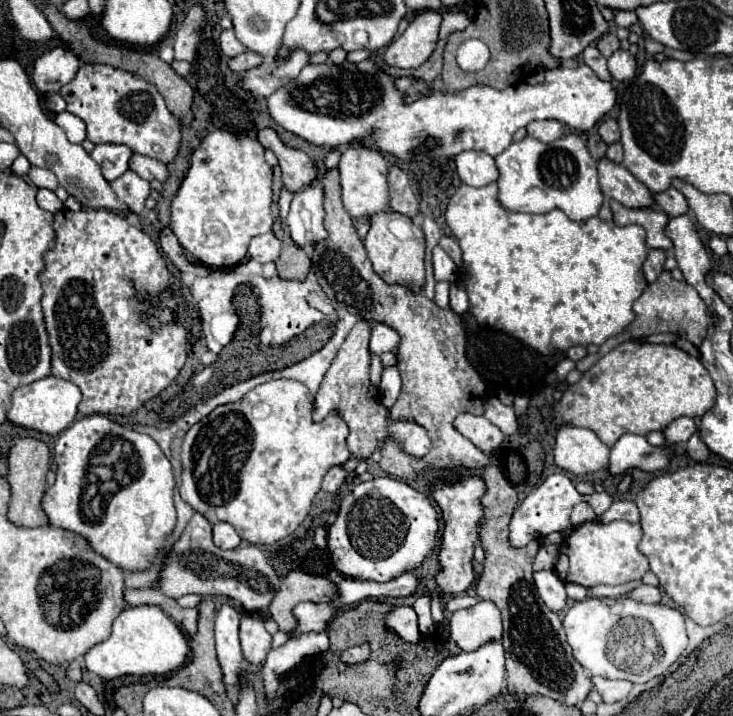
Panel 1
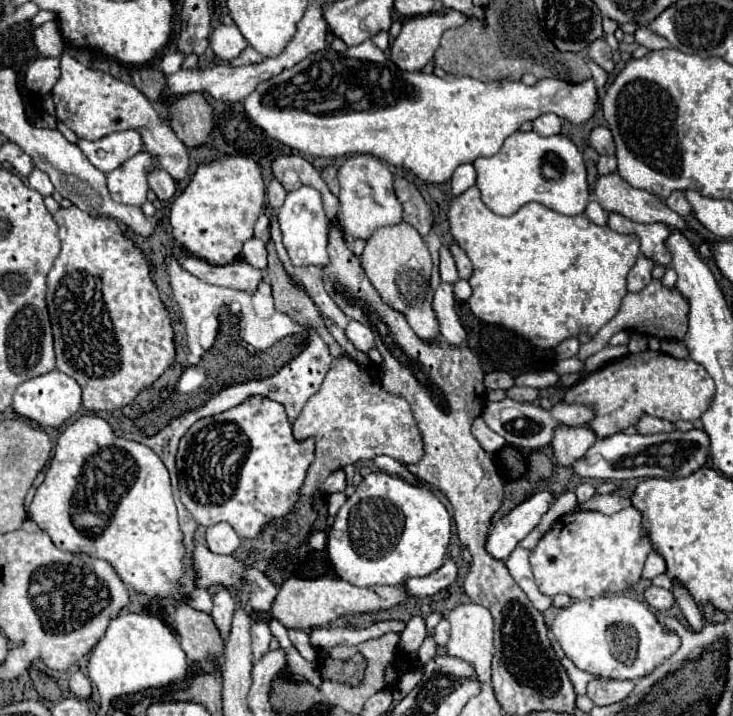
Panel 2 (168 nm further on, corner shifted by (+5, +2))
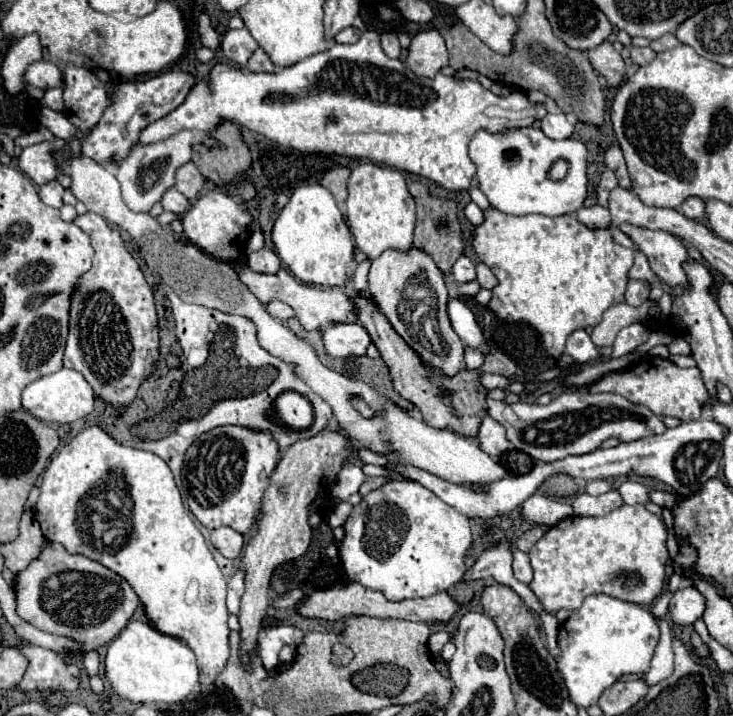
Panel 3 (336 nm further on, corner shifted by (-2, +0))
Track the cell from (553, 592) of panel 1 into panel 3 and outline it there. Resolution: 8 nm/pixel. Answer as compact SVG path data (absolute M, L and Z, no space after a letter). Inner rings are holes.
M513 550L513 574L519 582L527 584L531 582L531 564L529 564L529 556L521 550Z

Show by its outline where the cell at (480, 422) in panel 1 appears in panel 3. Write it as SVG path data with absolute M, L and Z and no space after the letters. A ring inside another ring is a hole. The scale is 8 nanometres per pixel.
M491 416L483 418L477 440L479 440L481 450L487 452L491 458L501 456L503 452L509 450L509 440L505 438L505 428L499 422L495 422Z

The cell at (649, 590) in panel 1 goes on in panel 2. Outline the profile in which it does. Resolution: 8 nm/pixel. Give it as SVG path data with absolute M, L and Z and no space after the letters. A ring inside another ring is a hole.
M650 586L644 590L644 600L654 608L654 610L666 610L674 604L674 596L670 590L664 590L664 588L656 588L656 586Z

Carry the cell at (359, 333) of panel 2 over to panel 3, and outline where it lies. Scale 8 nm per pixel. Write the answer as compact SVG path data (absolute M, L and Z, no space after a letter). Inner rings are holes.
M345 323L343 326L329 326L323 330L325 352L333 358L363 356L371 338L359 323Z

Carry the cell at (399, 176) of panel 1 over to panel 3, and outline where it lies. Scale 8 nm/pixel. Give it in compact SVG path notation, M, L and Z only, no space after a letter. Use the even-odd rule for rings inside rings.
M411 182L409 192L417 202L417 226L415 226L415 246L427 252L443 274L451 274L451 266L459 256L463 256L463 232L457 220L457 204L449 198L433 198L421 182Z

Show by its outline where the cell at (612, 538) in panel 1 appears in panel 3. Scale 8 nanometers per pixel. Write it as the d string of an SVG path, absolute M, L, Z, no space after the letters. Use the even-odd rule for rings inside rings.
M623 504L599 518L569 516L551 526L529 552L533 580L527 584L543 610L555 614L561 608L577 610L583 598L607 594L611 598L651 604L663 590L667 552L667 528L659 516L643 504Z

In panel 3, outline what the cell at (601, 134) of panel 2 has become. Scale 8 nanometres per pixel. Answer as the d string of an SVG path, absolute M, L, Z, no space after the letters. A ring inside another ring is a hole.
M611 146L611 148L605 152L605 166L615 172L621 188L631 190L631 180L629 180L629 174L627 174L627 166L625 166L625 158L623 158L621 148Z

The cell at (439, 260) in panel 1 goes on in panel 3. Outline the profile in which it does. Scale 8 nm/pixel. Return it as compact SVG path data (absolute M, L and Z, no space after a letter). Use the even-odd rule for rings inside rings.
M461 256L455 266L453 266L453 276L459 284L463 282L471 282L477 278L477 272L475 272L475 262L471 262L467 256Z

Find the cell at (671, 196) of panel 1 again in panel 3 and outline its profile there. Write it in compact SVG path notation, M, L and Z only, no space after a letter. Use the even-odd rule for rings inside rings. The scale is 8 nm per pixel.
M687 198L681 204L681 212L691 220L699 220L705 216L705 200L703 198Z

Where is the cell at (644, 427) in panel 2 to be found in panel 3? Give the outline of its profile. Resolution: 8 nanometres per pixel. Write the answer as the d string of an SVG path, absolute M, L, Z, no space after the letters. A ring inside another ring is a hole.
M585 390L565 392L559 398L555 398L553 402L549 402L547 406L523 404L523 402L505 404L505 402L497 402L497 400L489 398L487 408L489 408L489 416L493 420L497 420L507 430L507 440L517 450L521 450L521 452L529 454L533 460L541 460L541 462L555 462L565 456L589 454L589 452L597 450L601 446L601 442L607 438L617 438L619 442L635 442L641 438L663 434L663 430L667 430L667 426L659 420L659 416L655 416L647 406L633 404L619 394L589 394Z

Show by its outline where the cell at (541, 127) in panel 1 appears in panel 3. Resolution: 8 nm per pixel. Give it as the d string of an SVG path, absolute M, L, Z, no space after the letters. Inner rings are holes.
M547 112L545 118L541 120L541 130L555 140L561 138L571 138L573 134L573 126L569 124L569 120L565 118L563 112Z

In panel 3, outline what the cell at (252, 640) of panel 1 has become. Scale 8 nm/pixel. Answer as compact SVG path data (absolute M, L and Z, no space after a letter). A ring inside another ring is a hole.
M273 626L273 628L261 628L257 638L257 648L263 660L263 666L267 670L275 668L279 664L279 650L289 644L297 646L303 640L303 632L295 626Z

